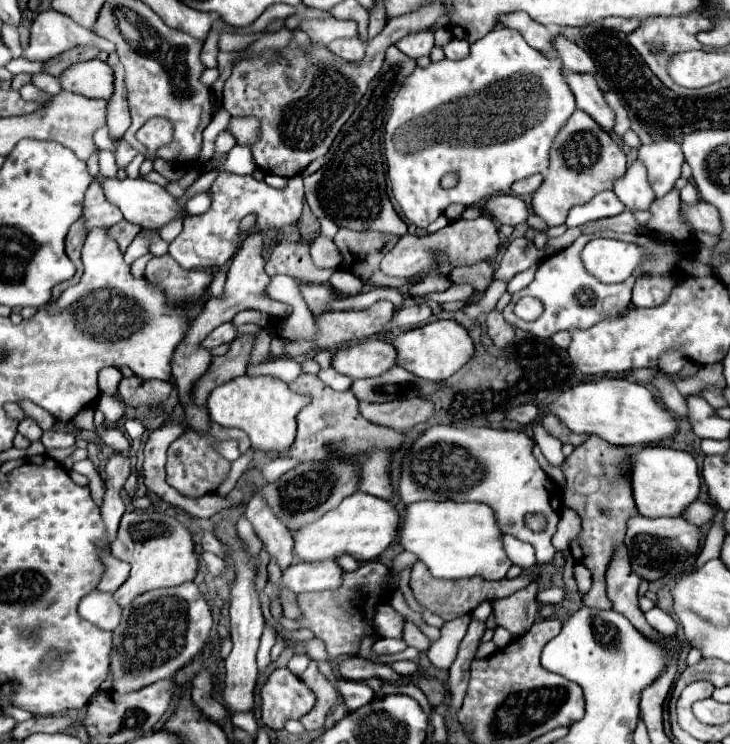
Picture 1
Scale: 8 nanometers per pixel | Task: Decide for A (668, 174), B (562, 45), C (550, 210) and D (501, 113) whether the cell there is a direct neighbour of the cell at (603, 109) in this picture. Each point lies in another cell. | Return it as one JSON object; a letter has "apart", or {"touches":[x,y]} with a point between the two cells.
{"A":"apart","B":{"touches":[577,73]},"C":{"touches":[594,120]},"D":{"touches":[569,88]}}

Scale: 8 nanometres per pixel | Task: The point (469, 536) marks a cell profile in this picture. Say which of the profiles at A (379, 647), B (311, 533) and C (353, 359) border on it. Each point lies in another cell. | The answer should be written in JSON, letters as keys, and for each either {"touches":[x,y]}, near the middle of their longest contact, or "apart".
{"A":"apart","B":{"touches":[398,525]},"C":"apart"}

